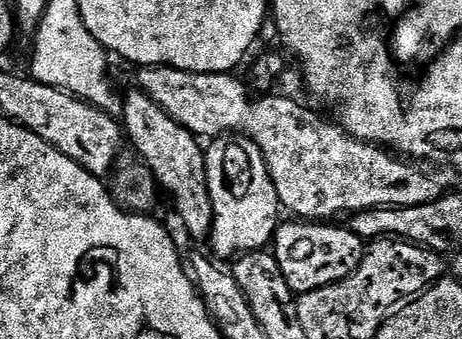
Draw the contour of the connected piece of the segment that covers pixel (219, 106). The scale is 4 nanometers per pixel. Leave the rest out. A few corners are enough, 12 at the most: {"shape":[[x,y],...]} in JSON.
{"shape":[[143,67],[196,137],[246,136],[302,221],[441,199],[442,171],[233,74]]}

